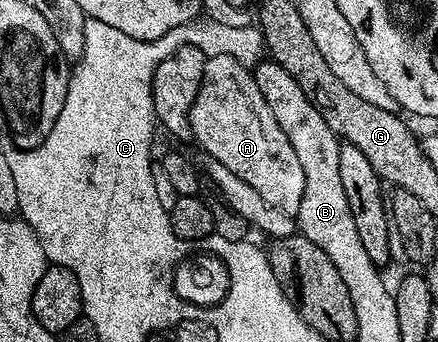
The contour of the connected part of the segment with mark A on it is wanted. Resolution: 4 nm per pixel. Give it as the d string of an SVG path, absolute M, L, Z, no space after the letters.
M229 54L207 59L206 73L190 111L190 134L205 155L224 162L236 178L244 178L272 206L297 217L300 198L304 198L304 169L246 64Z

